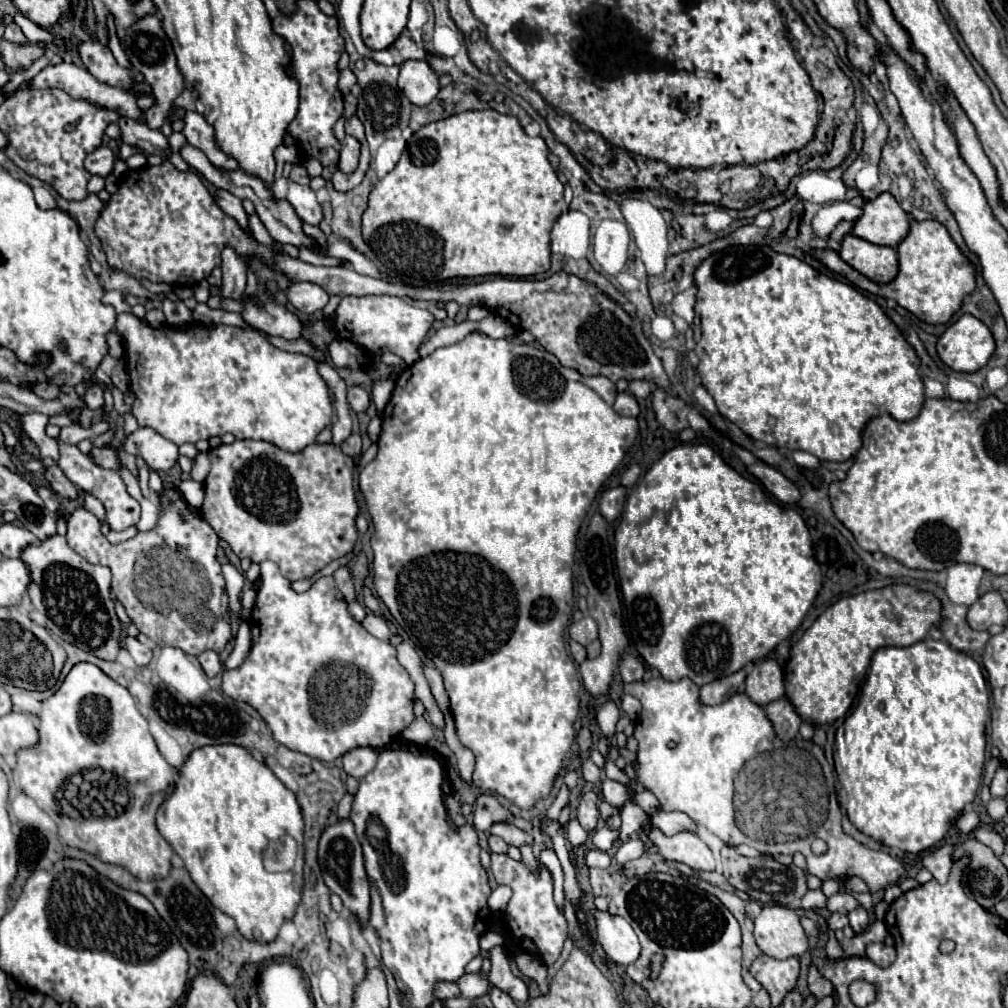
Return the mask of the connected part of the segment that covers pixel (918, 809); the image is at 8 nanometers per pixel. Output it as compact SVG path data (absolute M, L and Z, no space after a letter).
M923 639L911 647L877 649L859 705L835 734L834 768L842 789L839 801L847 801L849 821L885 847L919 853L937 845L963 807L973 803L981 785L987 717L987 685L981 667L969 655L933 639Z

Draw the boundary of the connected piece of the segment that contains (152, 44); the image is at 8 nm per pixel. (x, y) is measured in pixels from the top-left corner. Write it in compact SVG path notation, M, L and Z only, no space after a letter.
M147 15L147 17L139 19L137 23L133 23L133 27L127 31L127 37L125 37L125 53L129 55L129 61L133 63L133 69L139 71L145 77L145 81L153 87L155 105L151 105L147 109L145 123L151 129L161 129L175 97L185 89L185 79L183 79L183 75L177 67L177 59L175 59L171 41L165 35L157 15Z

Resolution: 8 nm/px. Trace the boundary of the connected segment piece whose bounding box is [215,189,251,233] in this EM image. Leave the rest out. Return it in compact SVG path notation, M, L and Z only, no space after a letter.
M219 189L219 191L215 193L215 201L217 201L217 205L219 205L229 217L233 217L233 219L239 223L239 227L241 227L243 231L251 233L251 231L249 231L249 217L247 217L247 213L245 213L239 197L235 197L235 195L231 195L231 193L223 193L223 189Z

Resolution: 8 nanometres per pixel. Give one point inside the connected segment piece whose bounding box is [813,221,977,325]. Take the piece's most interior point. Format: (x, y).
(934, 276)

